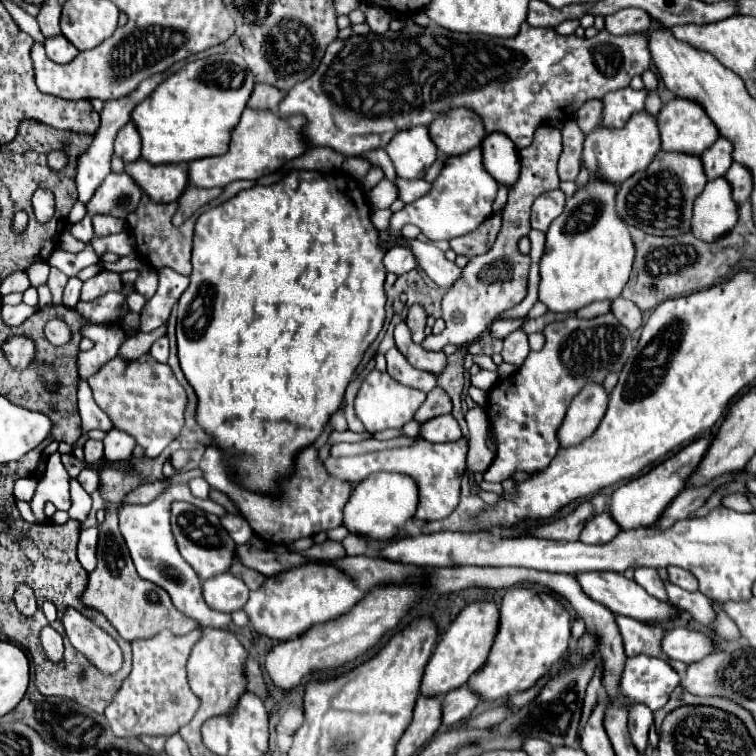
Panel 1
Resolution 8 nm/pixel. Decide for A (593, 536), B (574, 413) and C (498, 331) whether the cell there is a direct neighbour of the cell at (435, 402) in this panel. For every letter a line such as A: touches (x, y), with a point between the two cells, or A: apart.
A: apart
B: apart
C: apart

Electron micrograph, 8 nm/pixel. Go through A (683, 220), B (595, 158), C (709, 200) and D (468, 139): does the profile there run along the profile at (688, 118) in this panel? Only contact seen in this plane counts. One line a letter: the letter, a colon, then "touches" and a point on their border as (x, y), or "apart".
A: touches (681, 152)
B: touches (659, 133)
C: apart
D: apart

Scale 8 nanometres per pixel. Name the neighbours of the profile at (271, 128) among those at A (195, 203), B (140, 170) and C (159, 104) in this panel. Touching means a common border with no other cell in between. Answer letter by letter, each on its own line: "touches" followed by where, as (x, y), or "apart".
A: touches (205, 187)
B: touches (188, 173)
C: touches (229, 142)

